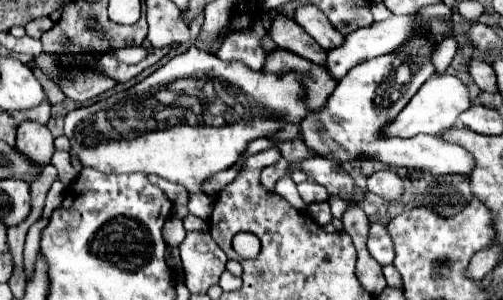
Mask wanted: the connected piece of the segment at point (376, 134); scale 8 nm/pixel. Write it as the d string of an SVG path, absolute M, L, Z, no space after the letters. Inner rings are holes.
M410 41L410 45L406 45L406 49L400 49L398 53L388 53L352 67L346 77L338 81L326 105L320 111L310 111L300 121L300 137L304 145L312 153L324 159L338 161L342 165L368 155L370 159L378 159L390 167L418 169L430 175L470 175L474 159L456 143L446 143L440 137L400 139L384 135L384 129L394 121L394 117L402 111L410 97L414 97L418 87L432 75L432 65L428 61L430 51L432 45L426 45L426 41ZM400 65L408 67L410 81L398 87L396 73Z

